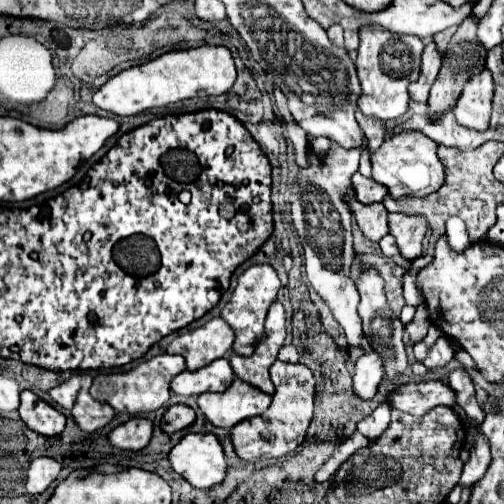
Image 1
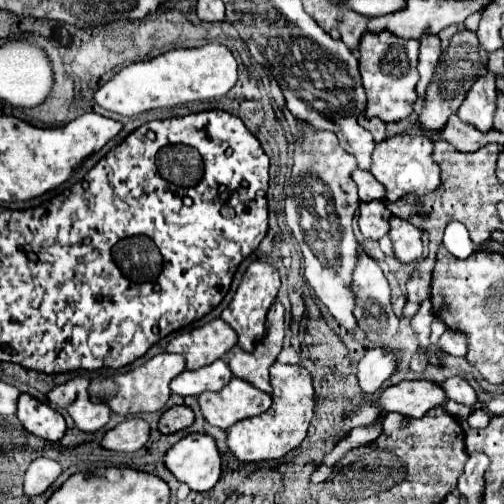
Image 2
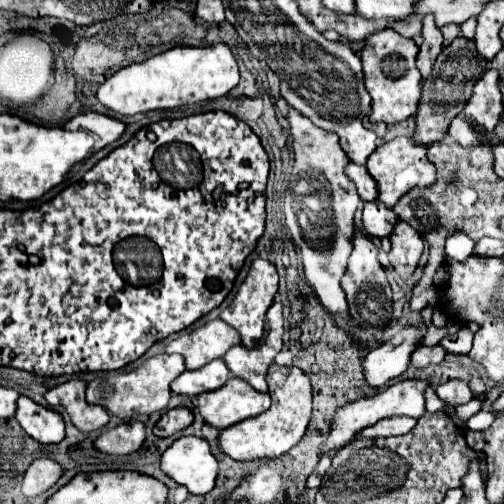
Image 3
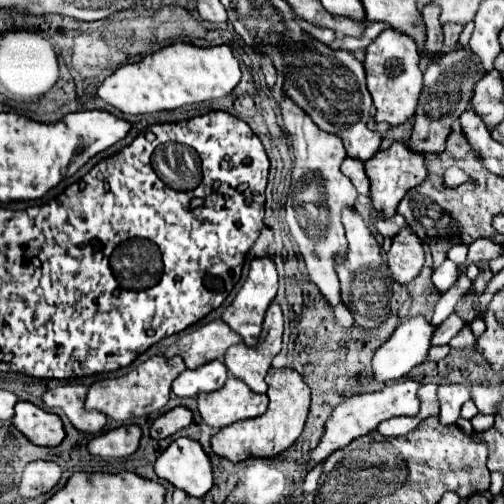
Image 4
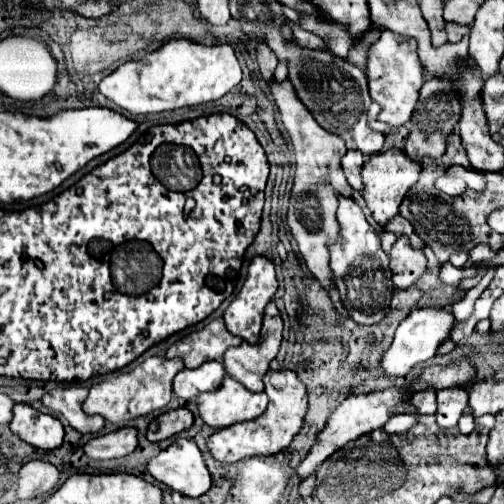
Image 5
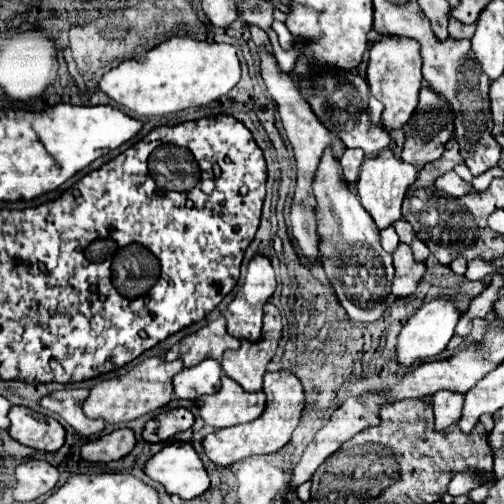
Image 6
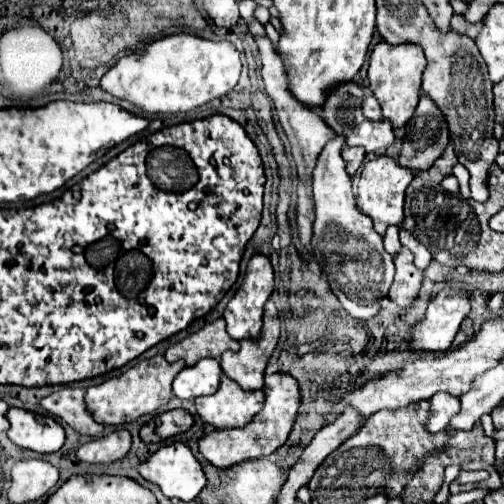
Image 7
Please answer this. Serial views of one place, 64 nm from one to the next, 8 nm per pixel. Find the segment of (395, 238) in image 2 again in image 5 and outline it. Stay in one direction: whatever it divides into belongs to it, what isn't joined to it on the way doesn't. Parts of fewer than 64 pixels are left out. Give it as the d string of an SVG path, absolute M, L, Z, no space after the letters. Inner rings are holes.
M398 236L390 250L390 270L396 288L410 288L426 272L426 256L420 248L412 248L408 236Z

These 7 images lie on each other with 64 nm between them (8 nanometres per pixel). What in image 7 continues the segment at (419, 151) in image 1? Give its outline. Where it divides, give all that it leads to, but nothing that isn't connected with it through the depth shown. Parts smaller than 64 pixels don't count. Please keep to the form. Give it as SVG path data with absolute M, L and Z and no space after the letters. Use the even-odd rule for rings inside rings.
M378 156L362 166L360 178L356 184L358 208L374 220L374 230L380 236L384 236L384 232L390 224L402 224L402 220L404 220L404 192L406 192L406 186L412 182L412 178L414 178L414 172L410 168L396 164L396 160L392 160L390 156Z

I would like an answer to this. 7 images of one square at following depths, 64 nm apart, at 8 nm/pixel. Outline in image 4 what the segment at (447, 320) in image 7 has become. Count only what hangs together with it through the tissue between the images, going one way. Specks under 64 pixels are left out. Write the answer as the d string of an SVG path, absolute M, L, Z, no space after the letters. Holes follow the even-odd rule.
M422 316L400 324L394 334L372 356L372 380L394 382L404 378L416 364L420 364L430 350L434 326Z

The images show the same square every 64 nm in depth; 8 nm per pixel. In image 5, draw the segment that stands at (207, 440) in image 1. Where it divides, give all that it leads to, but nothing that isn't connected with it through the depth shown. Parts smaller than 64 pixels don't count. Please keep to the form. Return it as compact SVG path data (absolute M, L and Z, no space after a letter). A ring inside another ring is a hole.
M186 438L174 440L148 462L148 472L184 496L202 496L210 490L210 472L200 448Z

